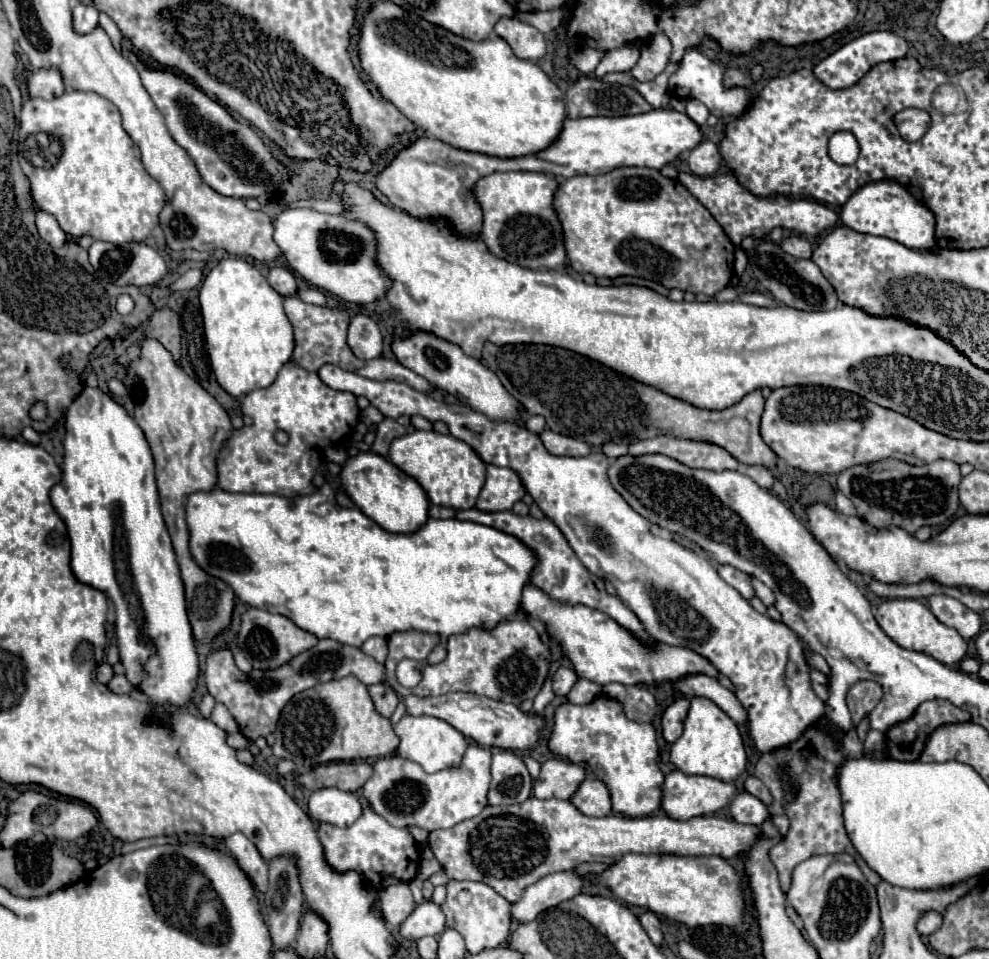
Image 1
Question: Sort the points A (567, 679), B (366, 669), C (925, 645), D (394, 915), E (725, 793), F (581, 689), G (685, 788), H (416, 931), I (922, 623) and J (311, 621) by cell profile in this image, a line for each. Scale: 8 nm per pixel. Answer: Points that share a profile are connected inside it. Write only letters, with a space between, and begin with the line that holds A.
A
B
C I
D
E G
F
H
J

